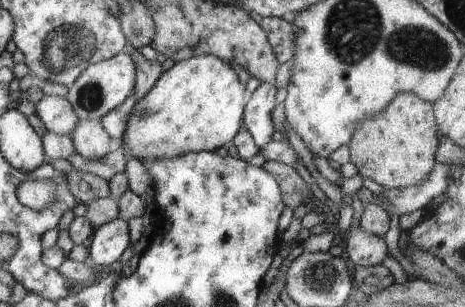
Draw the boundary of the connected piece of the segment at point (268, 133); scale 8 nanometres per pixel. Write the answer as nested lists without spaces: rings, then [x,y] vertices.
[[[261,82],[259,87],[249,94],[244,107],[244,125],[259,148],[266,146],[275,132],[271,115],[277,105],[277,89],[275,84]]]

